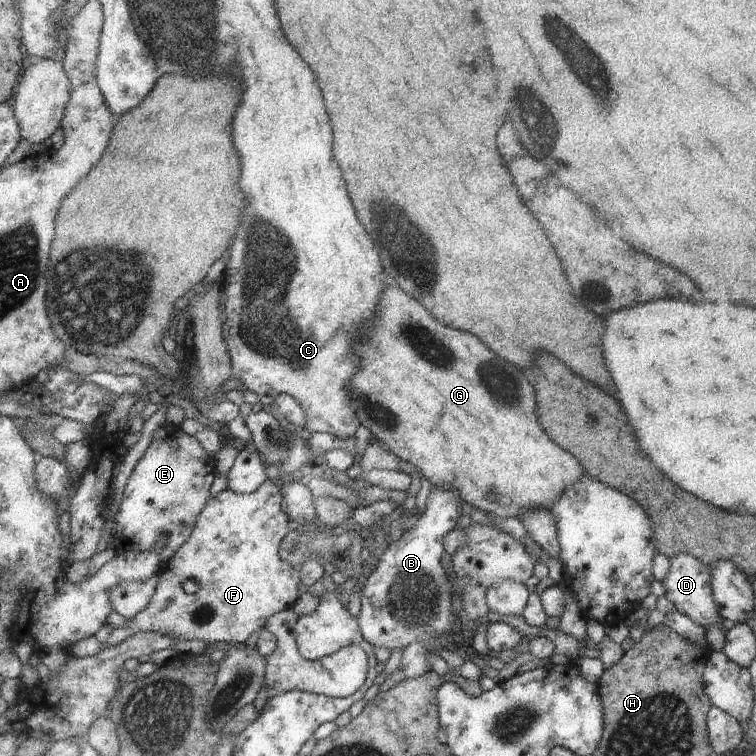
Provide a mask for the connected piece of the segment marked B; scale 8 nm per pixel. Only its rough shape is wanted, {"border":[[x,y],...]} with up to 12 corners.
{"border":[[433,486],[380,554],[357,618],[391,652],[456,641],[458,600],[441,556],[462,502]]}

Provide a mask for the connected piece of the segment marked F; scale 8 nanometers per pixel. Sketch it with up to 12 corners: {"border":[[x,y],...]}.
{"border":[[280,483],[227,488],[164,561],[143,631],[245,645],[300,597]]}

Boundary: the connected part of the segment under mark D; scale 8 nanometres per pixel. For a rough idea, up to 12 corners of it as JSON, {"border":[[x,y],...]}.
{"border":[[671,557],[665,598],[696,625],[727,625],[711,594],[708,568]]}

